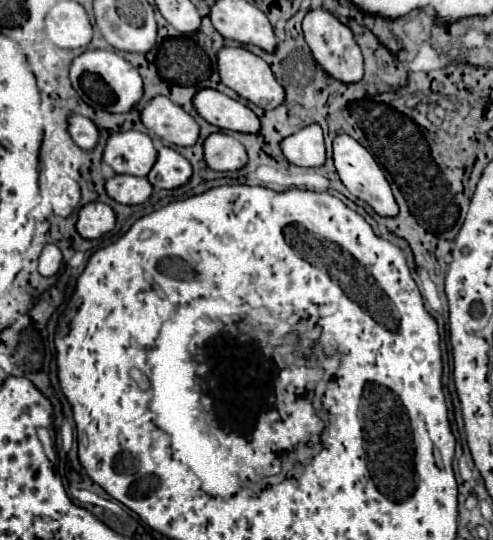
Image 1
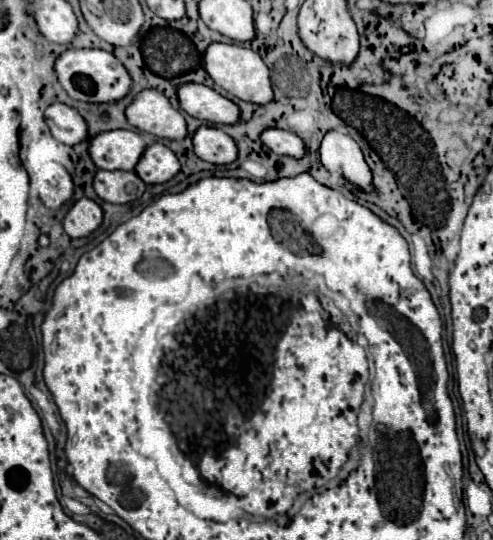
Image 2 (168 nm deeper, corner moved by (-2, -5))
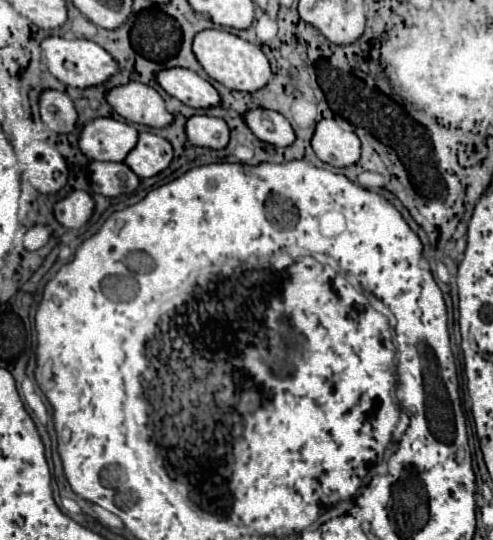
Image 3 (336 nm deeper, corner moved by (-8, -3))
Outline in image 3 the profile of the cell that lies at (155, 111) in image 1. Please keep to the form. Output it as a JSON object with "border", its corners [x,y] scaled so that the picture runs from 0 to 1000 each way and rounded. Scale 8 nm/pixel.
{"border":[[[260,152],[215,170],[219,193],[260,226],[304,237],[333,237],[349,226],[333,181],[288,152]]]}

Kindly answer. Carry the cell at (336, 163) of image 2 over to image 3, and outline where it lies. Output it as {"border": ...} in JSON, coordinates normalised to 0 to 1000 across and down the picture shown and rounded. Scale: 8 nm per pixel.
{"border":[[[649,222],[629,259],[641,289],[682,311],[722,304],[730,296],[730,259],[718,244],[694,241],[682,222]]]}

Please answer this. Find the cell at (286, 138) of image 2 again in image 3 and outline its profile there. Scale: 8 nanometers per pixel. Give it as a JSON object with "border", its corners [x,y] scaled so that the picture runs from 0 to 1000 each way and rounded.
{"border":[[[515,200],[515,204],[495,207],[491,219],[499,233],[511,241],[511,248],[527,256],[531,263],[544,263],[556,270],[588,270],[600,256],[588,226],[568,207]]]}

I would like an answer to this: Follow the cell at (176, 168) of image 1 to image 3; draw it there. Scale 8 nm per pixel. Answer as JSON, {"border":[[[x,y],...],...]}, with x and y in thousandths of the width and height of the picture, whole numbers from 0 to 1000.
{"border":[[[284,244],[272,278],[264,278],[264,285],[252,296],[252,304],[264,307],[268,319],[284,330],[304,330],[329,319],[333,311],[345,307],[345,300],[349,300],[345,263],[308,244]]]}

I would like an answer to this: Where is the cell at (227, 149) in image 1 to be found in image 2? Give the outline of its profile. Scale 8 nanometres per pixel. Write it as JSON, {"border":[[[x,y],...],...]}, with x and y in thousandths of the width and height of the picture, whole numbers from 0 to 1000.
{"border":[[[406,233],[389,259],[398,289],[426,304],[471,304],[483,293],[479,263],[442,237]]]}

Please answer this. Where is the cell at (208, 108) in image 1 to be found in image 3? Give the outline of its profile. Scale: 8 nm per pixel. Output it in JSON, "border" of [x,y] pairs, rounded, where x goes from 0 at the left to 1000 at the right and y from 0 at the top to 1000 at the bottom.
{"border":[[[377,126],[320,130],[316,152],[337,167],[337,174],[361,181],[365,189],[394,200],[426,200],[446,193],[446,174],[434,159]]]}

